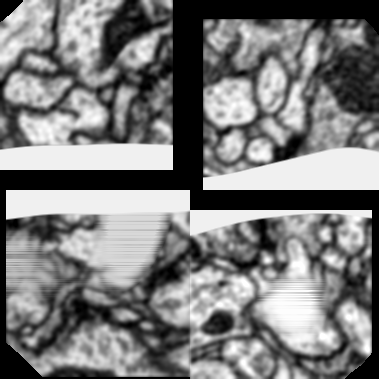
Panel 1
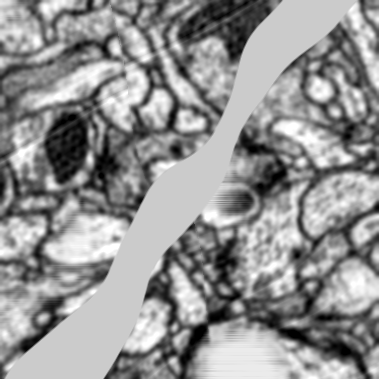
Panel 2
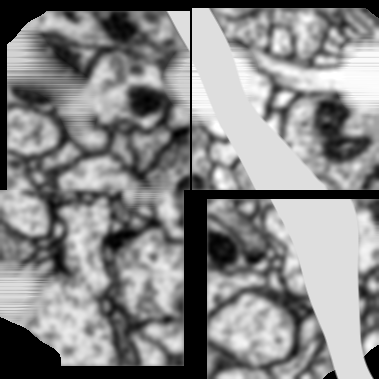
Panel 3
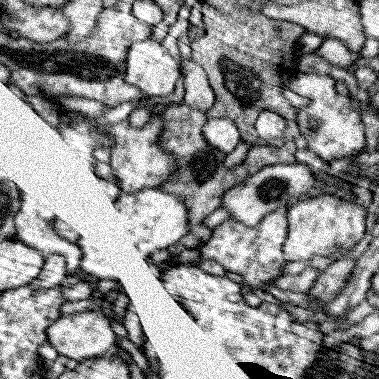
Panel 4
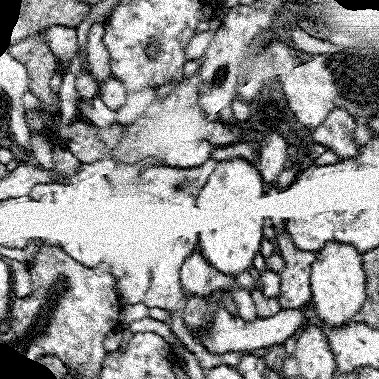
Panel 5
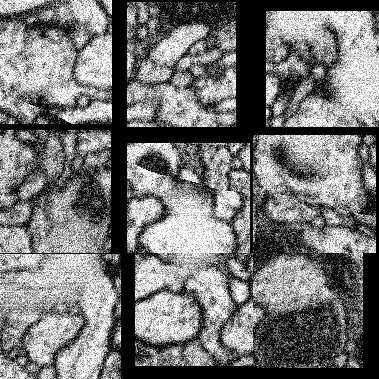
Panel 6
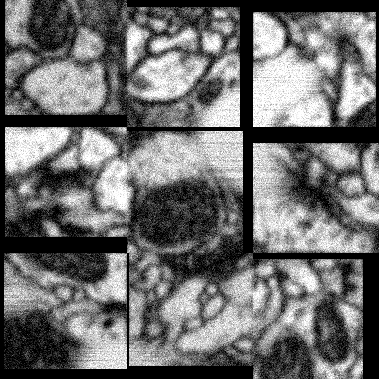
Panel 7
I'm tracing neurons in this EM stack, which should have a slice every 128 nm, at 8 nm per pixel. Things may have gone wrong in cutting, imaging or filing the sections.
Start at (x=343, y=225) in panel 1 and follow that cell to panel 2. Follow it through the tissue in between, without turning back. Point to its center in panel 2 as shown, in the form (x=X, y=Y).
(x=351, y=98)

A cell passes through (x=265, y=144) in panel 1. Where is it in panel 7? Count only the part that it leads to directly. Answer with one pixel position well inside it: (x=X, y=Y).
(x=88, y=45)

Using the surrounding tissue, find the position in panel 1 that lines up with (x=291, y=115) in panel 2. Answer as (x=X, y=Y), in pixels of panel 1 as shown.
(x=304, y=226)

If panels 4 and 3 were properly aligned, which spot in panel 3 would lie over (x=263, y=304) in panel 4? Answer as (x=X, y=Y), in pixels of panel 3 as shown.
(x=109, y=318)

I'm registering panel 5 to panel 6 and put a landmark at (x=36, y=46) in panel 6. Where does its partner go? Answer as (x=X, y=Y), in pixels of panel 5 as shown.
(x=54, y=293)

